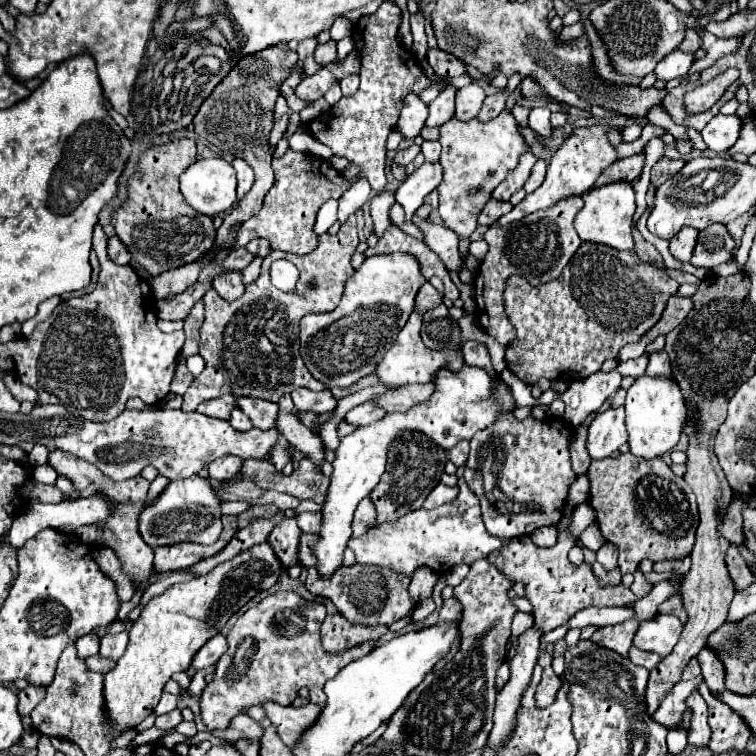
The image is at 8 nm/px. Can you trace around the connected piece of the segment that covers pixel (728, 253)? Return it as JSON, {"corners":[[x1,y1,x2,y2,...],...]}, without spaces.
{"corners":[[721,223,709,225,697,237,697,245,693,249,691,265,713,269,725,261,731,261,733,249,735,249,735,241,729,235,727,227]]}

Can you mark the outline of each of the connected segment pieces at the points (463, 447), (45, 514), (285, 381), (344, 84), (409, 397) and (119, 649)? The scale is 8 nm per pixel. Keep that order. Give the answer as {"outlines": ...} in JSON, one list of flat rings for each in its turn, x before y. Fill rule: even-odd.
{"outlines":[[[461,441,461,443,457,443,457,447,451,449,449,459,459,467,459,465,465,465,467,455,469,455,469,441]],[[93,497,93,499,75,499,75,501,63,501,57,505,45,505,45,503,27,503,25,509,21,509,21,513,15,517,11,531,9,531,9,543,19,549,27,539,35,537,41,529,47,527,61,527,61,525,71,525,73,529,83,527,87,523,97,523,97,521,105,521,109,517,109,503,103,497]],[[351,215,339,229,337,235,329,235,323,233,319,237,319,247,303,257,297,257,293,253,281,253,281,251,271,251,265,259,263,259,263,271,259,275,257,281,253,281,251,285,245,287,245,293,235,299,235,301,225,301,217,295,215,289,207,291,203,297,205,303,205,323,201,327,201,351,199,355,205,359,205,369,199,377,195,377,195,381,191,383,191,387,187,389,187,393,183,395,183,411,195,411,197,405,201,401,213,399,213,397,221,397,225,393,231,393,235,397,257,397,257,399,267,399,267,401,277,401,281,395,285,393,293,393,299,387,307,387,311,391,323,391,325,387,307,371,307,367,303,365,303,359,299,355,299,319,307,313,325,313,325,311,333,311,343,295,343,287,345,281,351,277,353,267,351,267,351,255,355,253,359,239,357,239,357,227,355,227,355,215],[275,259,289,259,295,263,295,267,299,269,299,281,295,291,291,293,283,293,279,289,275,289,271,285,269,279,269,265],[315,279,315,287,309,287,309,281]],[[351,75,351,77,345,77,340,81,340,87,343,95,353,95,359,87,360,79,359,75]],[[433,383,427,385,403,385,395,391,389,391,377,399,373,399,373,403,377,403,379,407,383,407,385,411,409,411,409,407,415,407,417,403,429,401,429,395,433,395,435,387]],[[121,631,121,633,115,633,115,635,107,633,107,635,101,639,101,651,99,651,99,653,101,653,103,657,111,657,113,661,117,661,117,659,125,653,127,639,129,639,127,631]]]}

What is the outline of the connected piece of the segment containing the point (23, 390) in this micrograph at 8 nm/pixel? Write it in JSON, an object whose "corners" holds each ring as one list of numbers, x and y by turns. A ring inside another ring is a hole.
{"corners":[[6,375,4,377,4,383,19,403,30,401,33,405,37,405,37,393,35,393,35,390,29,386,23,385,18,377,14,375]]}

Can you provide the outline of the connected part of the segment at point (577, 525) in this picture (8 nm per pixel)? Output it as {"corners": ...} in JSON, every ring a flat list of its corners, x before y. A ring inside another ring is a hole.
{"corners":[[585,501,585,503,577,505,577,509,573,511,573,519,571,519,571,523,567,525,567,531,569,531,575,539,579,539,579,535,581,535,593,521,595,521,595,511,593,511,593,507,589,507,589,503]]}

